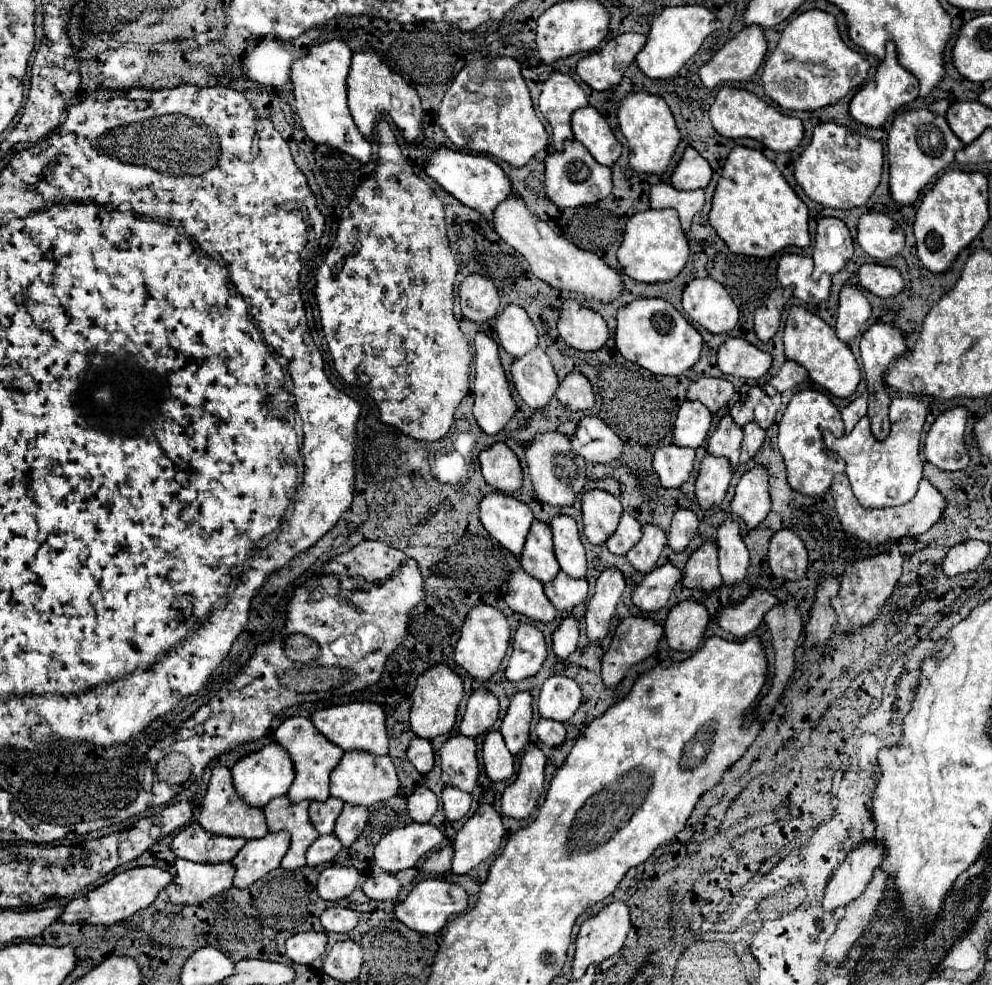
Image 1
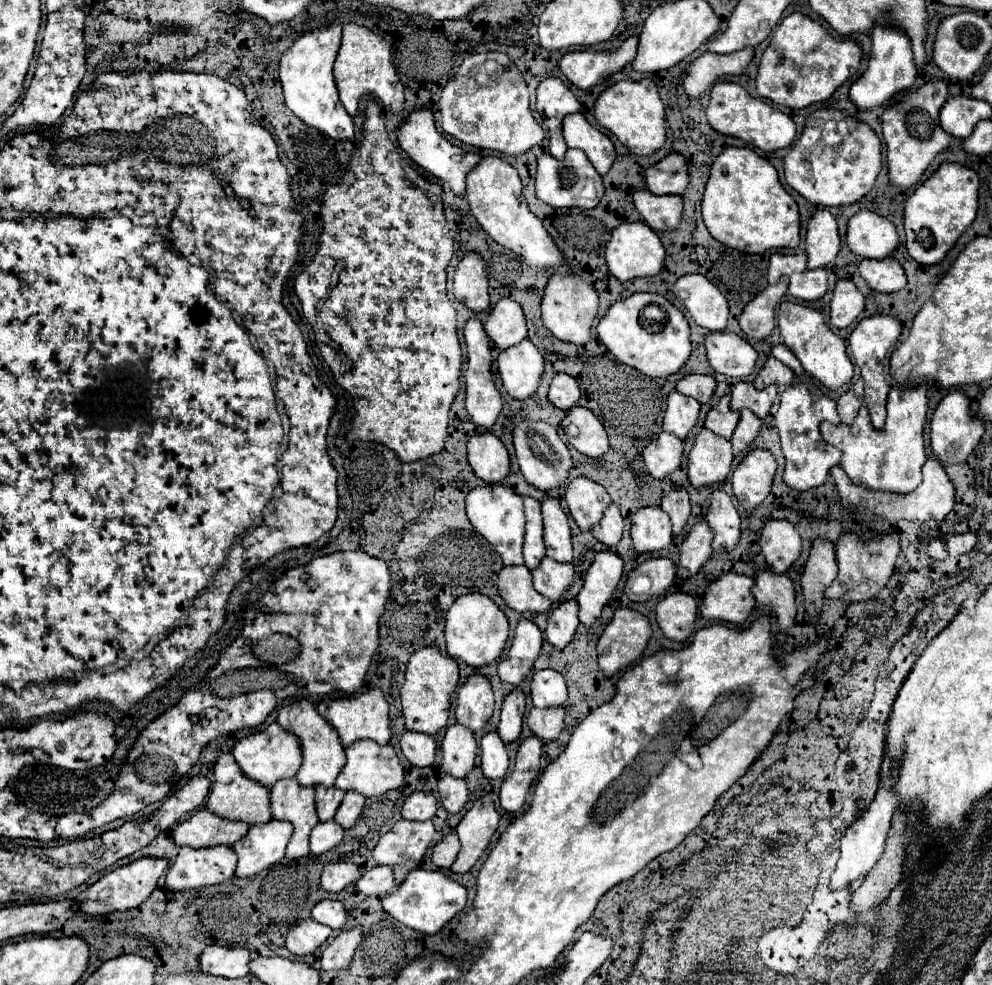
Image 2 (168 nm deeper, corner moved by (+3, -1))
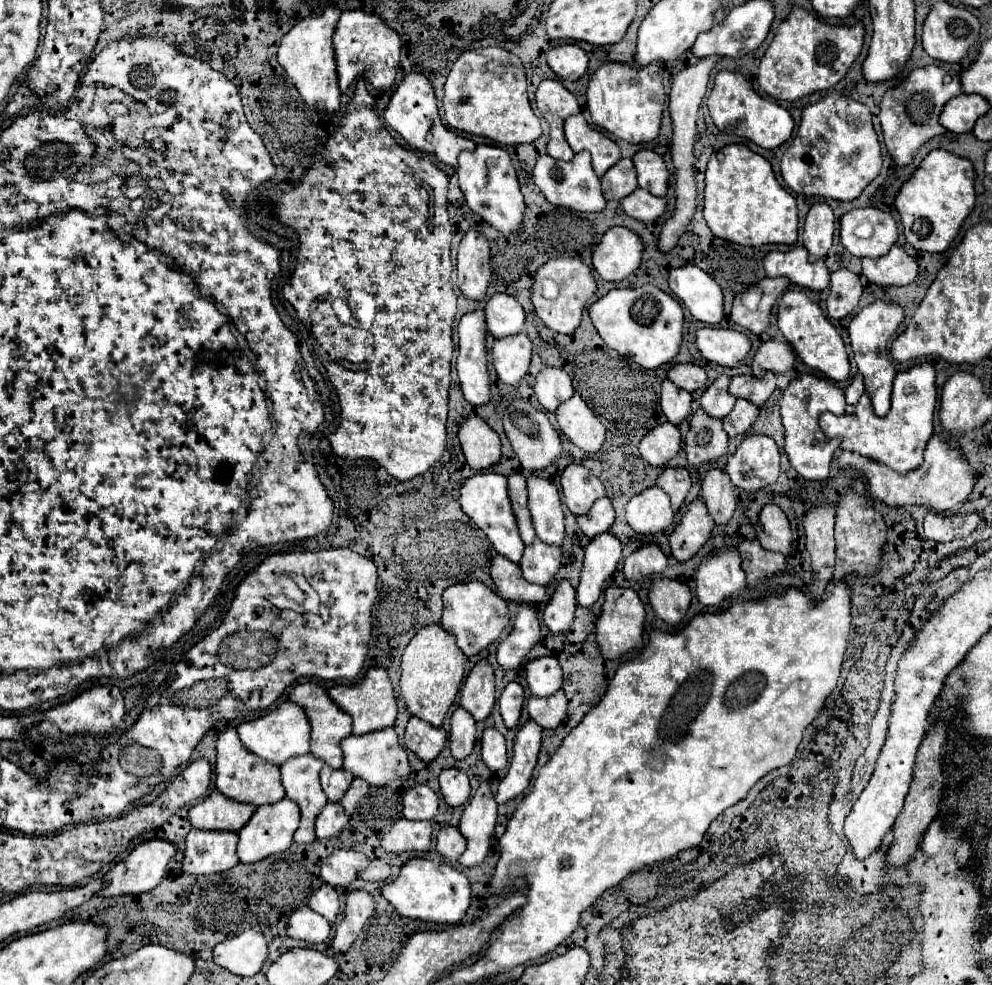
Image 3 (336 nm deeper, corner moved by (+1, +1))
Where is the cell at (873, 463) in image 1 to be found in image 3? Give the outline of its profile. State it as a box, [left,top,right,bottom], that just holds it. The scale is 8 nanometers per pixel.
[818,364,936,474]

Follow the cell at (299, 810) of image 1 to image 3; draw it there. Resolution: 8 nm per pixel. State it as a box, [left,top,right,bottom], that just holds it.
[280,754,328,844]

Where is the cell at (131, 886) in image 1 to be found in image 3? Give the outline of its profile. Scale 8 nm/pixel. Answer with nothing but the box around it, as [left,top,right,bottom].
[98,838,176,896]

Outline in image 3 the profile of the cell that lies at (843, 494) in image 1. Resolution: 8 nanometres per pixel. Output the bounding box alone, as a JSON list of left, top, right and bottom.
[840,434,976,512]

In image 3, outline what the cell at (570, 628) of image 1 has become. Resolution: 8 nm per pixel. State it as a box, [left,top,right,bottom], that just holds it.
[544,580,576,634]

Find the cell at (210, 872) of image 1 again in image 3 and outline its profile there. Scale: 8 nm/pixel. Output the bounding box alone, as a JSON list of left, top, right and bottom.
[182,828,238,874]

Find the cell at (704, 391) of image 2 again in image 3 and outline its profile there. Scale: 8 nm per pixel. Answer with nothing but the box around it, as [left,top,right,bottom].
[668,364,706,392]

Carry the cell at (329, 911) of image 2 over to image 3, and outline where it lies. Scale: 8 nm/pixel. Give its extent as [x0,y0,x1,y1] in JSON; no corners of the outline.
[308,884,340,922]

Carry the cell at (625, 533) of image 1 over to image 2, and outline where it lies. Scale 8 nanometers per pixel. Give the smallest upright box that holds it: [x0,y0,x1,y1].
[592,504,624,548]

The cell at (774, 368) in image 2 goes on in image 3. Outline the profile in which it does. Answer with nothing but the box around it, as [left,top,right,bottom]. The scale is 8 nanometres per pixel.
[752,338,796,376]

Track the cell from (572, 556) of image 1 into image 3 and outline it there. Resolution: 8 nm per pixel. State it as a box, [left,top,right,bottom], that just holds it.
[528,476,564,546]

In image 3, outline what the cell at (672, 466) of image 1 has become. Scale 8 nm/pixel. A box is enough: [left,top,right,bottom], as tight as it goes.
[638,422,680,466]

